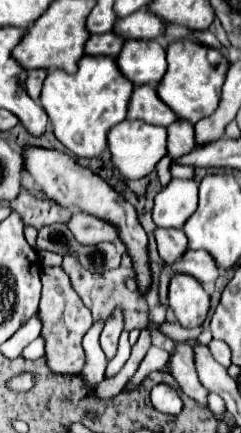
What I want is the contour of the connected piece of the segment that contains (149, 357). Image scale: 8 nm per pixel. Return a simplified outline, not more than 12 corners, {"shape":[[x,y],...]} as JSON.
{"shape":[[152,346],[138,372],[126,384],[136,388],[150,372],[164,368],[170,352]]}

